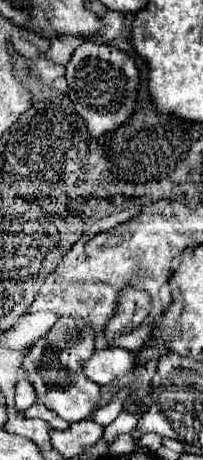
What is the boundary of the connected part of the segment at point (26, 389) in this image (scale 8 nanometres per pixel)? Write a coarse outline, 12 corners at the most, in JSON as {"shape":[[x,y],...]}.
{"shape":[[28,380],[16,384],[16,410],[36,402],[34,386]]}

